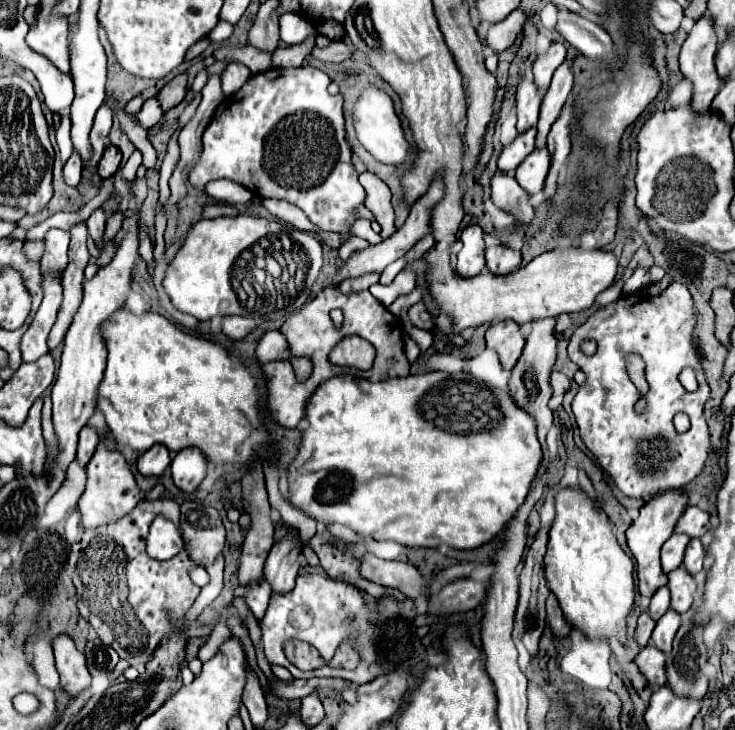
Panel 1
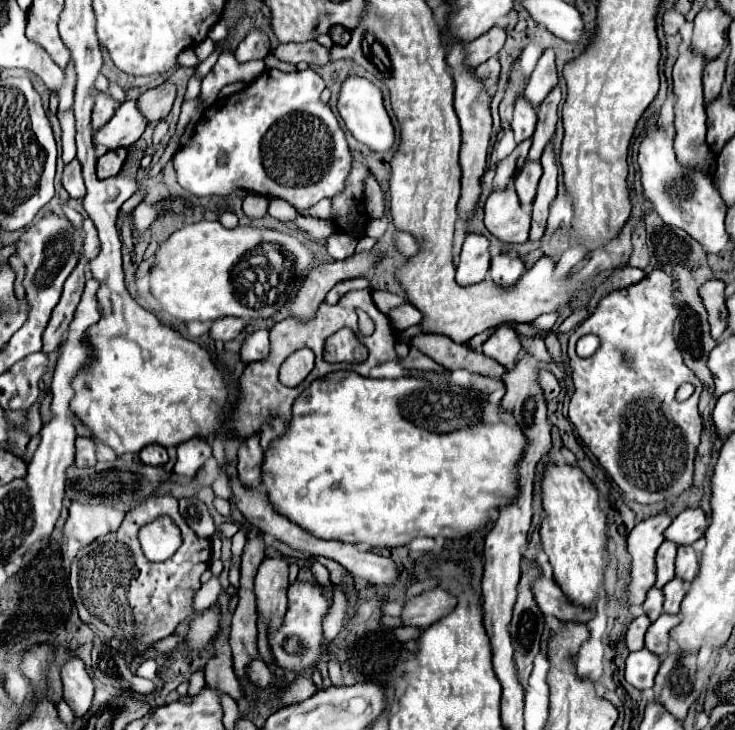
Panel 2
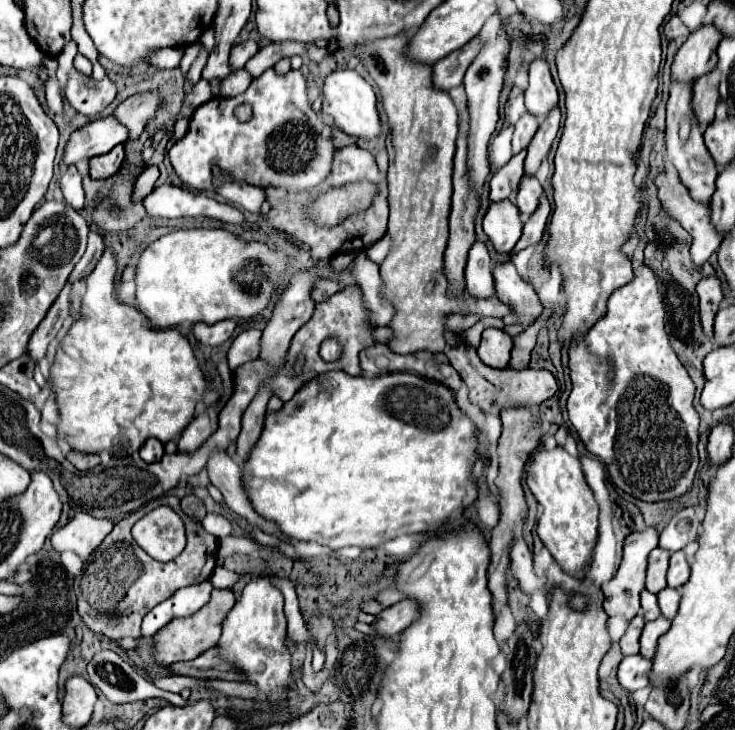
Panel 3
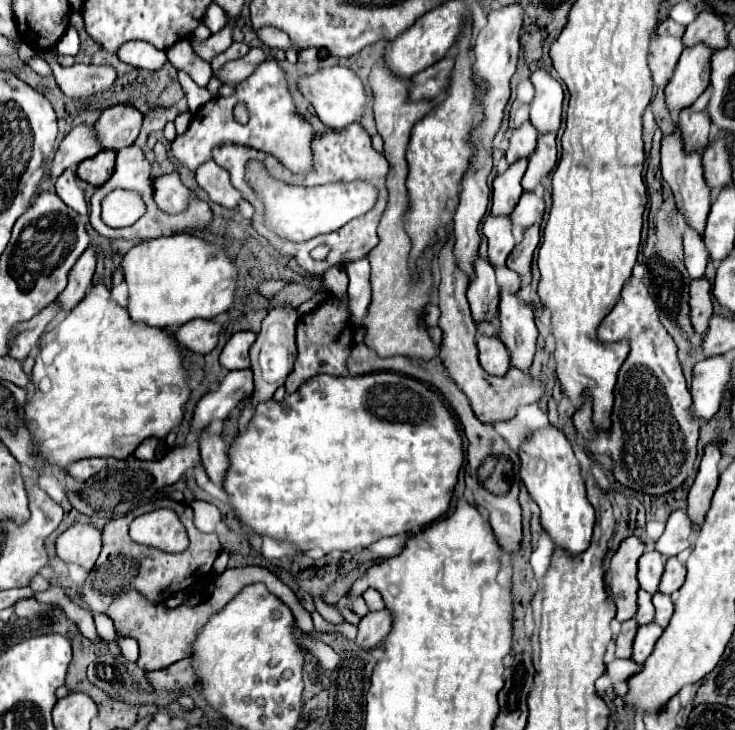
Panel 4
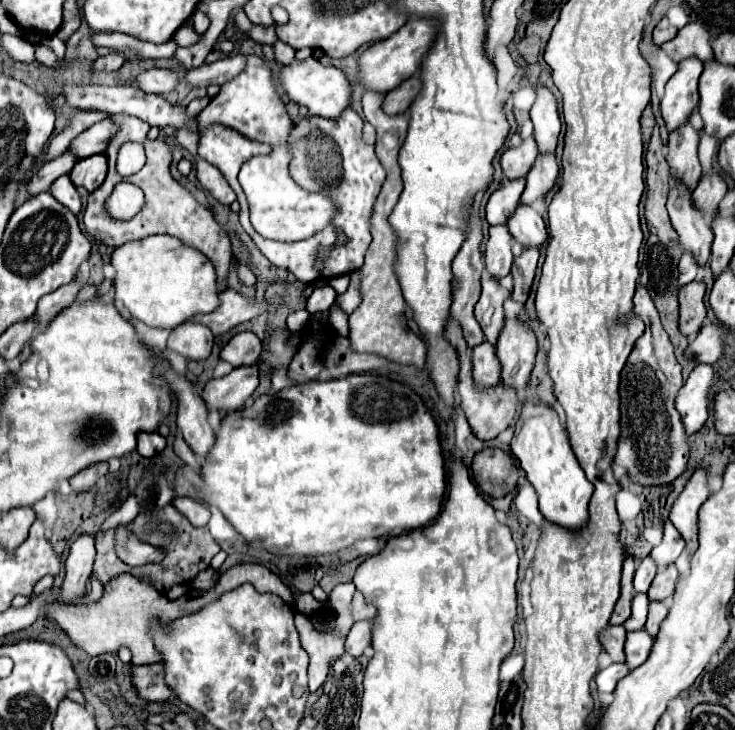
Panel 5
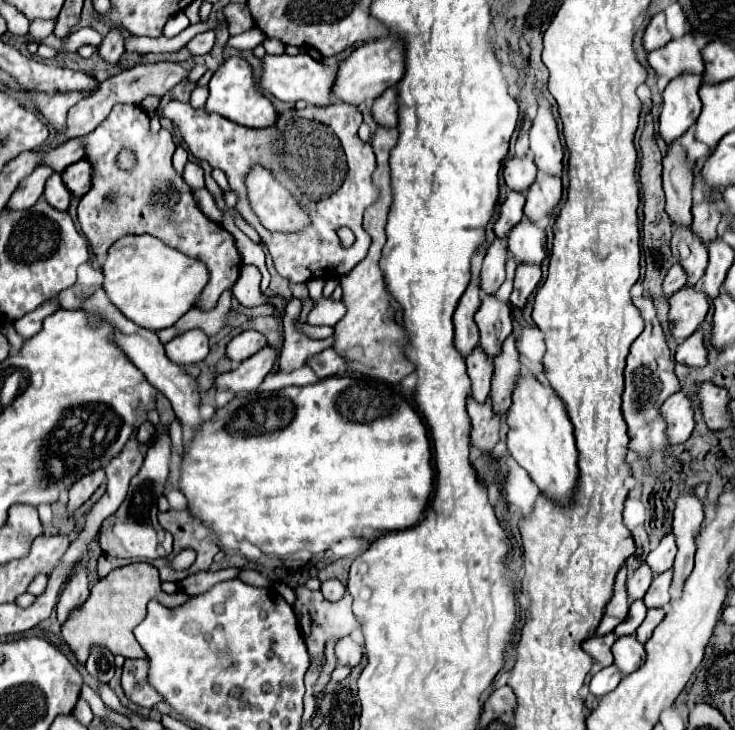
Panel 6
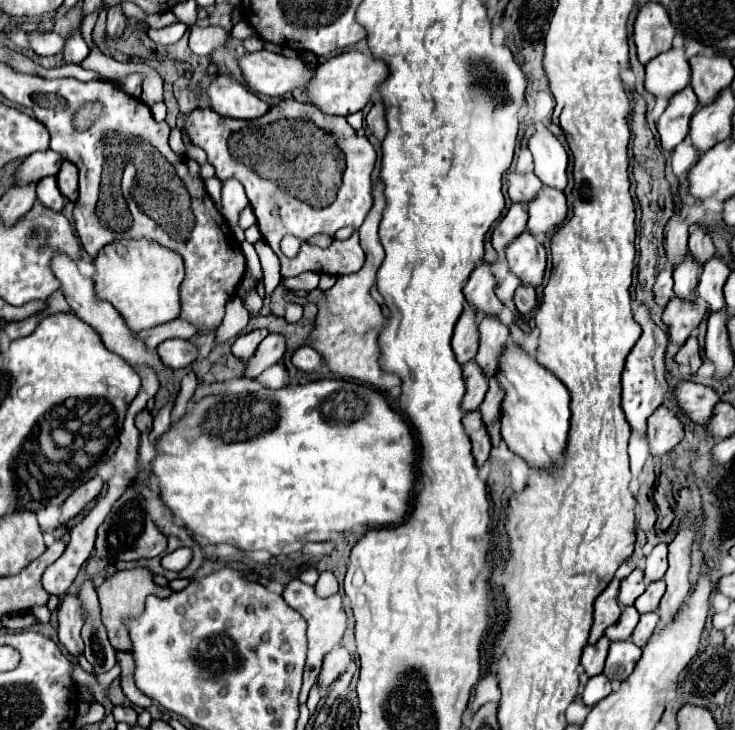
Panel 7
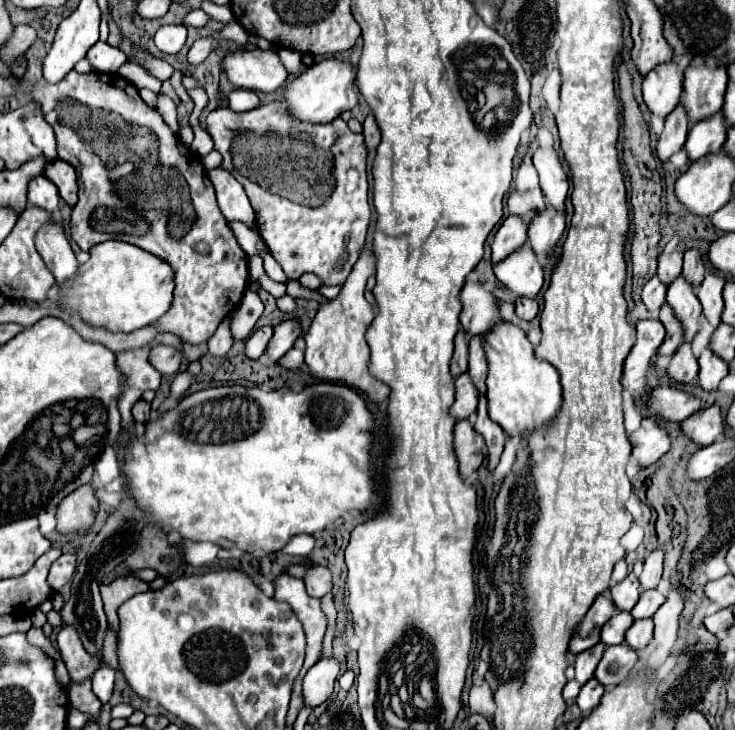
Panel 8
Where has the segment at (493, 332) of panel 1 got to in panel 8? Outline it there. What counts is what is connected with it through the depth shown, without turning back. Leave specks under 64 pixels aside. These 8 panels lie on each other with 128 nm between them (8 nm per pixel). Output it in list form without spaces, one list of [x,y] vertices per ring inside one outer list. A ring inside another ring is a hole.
[[[462,374],[456,378],[456,396],[454,404],[450,406],[450,416],[454,420],[466,420],[476,414],[478,406],[478,392],[476,386],[472,384],[468,374]]]

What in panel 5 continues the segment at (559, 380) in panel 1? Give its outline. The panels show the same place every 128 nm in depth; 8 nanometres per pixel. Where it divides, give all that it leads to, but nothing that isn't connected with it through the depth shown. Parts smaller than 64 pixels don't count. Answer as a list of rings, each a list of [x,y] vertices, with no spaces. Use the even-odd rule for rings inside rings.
[[[450,318],[448,326],[446,326],[446,338],[452,342],[452,346],[458,350],[458,356],[460,356],[460,376],[458,376],[458,394],[462,398],[462,410],[468,418],[468,424],[472,428],[472,432],[480,438],[480,440],[492,440],[496,438],[500,432],[504,432],[516,418],[518,414],[518,404],[520,404],[520,398],[516,392],[512,392],[512,388],[504,388],[502,384],[486,390],[486,392],[478,392],[474,388],[474,382],[472,382],[472,362],[466,354],[466,344],[464,344],[464,336],[462,336],[462,328]]]

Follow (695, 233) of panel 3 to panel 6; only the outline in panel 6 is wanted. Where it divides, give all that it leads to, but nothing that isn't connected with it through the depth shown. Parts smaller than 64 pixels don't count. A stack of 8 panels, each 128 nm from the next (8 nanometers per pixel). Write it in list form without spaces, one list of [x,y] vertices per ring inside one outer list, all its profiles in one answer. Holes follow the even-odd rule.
[[[674,264],[668,272],[666,272],[666,278],[662,282],[662,290],[666,296],[672,296],[676,290],[680,290],[682,286],[686,284],[686,276],[684,276],[684,270],[680,268],[680,264]]]

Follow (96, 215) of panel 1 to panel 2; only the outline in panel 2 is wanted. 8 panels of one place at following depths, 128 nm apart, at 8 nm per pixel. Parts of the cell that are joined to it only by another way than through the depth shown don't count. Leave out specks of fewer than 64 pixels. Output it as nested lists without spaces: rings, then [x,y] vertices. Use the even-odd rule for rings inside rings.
[[[86,218],[82,226],[84,226],[84,230],[86,230],[84,256],[86,256],[86,260],[92,260],[92,258],[96,258],[96,256],[98,256],[98,252],[100,252],[100,240],[98,240],[98,232],[96,232],[96,228],[94,228],[94,224],[92,224],[92,220],[90,220],[90,218]]]

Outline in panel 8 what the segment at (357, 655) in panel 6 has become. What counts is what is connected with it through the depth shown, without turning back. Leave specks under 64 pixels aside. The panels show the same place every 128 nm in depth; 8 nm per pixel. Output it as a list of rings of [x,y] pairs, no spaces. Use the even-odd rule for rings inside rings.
[[[322,658],[308,670],[308,674],[302,680],[304,706],[316,708],[330,698],[338,670],[340,670],[338,660],[334,660],[334,658]]]

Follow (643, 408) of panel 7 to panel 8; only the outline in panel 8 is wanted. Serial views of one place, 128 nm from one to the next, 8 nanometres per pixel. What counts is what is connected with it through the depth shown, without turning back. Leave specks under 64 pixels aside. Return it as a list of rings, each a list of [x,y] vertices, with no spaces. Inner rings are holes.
[[[640,320],[636,324],[636,330],[638,330],[636,344],[632,346],[632,350],[624,362],[622,386],[642,406],[646,400],[646,394],[648,394],[646,372],[652,364],[652,358],[656,356],[660,342],[664,340],[664,326],[660,320]]]

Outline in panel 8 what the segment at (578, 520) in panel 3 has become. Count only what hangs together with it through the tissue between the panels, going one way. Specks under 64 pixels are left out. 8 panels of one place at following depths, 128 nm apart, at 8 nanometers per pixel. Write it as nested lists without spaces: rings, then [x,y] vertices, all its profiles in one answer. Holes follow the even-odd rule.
[[[498,318],[484,332],[482,346],[490,368],[486,378],[490,418],[498,422],[508,436],[522,436],[540,424],[548,424],[562,404],[560,378],[552,364],[542,364],[540,360],[536,360],[534,348],[528,342],[524,330],[520,330],[512,322]]]

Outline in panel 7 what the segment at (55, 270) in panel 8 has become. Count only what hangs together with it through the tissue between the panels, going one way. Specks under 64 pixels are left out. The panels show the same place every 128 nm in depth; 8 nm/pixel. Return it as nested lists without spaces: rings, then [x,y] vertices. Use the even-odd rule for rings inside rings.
[[[56,252],[56,254],[52,256],[50,264],[52,264],[54,276],[60,280],[60,290],[62,290],[62,294],[64,294],[64,298],[68,300],[70,308],[74,310],[74,314],[76,314],[80,320],[84,320],[86,324],[90,324],[90,326],[100,334],[100,338],[102,338],[102,342],[104,342],[104,346],[106,346],[108,350],[116,352],[118,356],[122,356],[122,358],[124,358],[128,364],[132,364],[132,366],[136,366],[136,364],[148,364],[148,366],[156,368],[160,380],[170,380],[172,370],[170,370],[170,368],[164,368],[164,364],[160,364],[160,358],[156,356],[156,352],[148,352],[148,350],[144,348],[144,342],[140,342],[140,340],[134,336],[134,332],[126,326],[126,322],[124,322],[124,320],[120,318],[120,314],[116,312],[116,308],[114,308],[112,304],[108,304],[108,302],[96,300],[96,296],[94,296],[94,282],[92,282],[90,278],[86,278],[86,276],[80,274],[80,270],[78,270],[78,260],[70,258],[70,256],[64,254],[64,252]]]

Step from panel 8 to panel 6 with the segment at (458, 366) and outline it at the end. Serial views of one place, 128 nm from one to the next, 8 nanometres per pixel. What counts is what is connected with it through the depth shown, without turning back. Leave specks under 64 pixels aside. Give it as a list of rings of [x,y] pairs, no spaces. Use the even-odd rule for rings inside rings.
[[[472,278],[460,304],[454,312],[454,346],[462,356],[468,356],[478,346],[478,326],[474,322],[474,314],[480,308],[480,288],[478,278]]]

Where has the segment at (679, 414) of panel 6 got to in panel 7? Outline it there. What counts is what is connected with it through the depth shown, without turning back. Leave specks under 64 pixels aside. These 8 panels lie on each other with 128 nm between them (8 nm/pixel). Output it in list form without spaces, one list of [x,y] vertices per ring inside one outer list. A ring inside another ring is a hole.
[[[660,406],[650,418],[648,418],[648,430],[646,438],[650,444],[650,454],[652,456],[662,456],[670,452],[680,440],[678,436],[682,434],[682,422],[672,410],[666,410]]]

